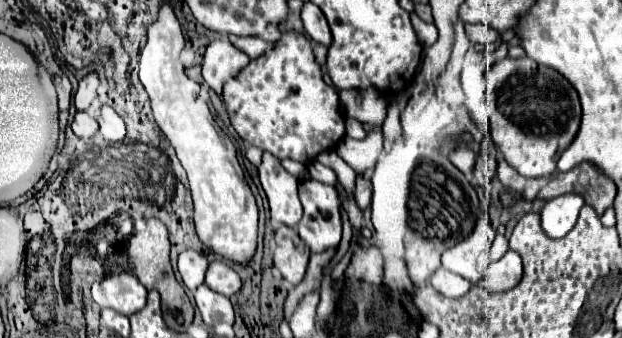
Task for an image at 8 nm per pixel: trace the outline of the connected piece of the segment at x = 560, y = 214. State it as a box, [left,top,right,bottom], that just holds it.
[541,194,584,240]

